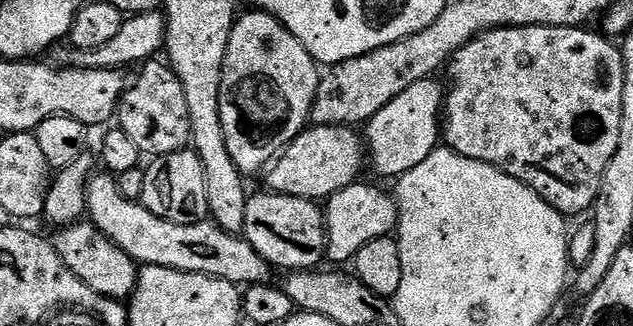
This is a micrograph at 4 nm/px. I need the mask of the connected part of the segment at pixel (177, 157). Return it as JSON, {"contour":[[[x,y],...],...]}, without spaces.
{"contour":[[[181,150],[165,156],[157,156],[149,164],[152,165],[147,165],[144,173],[146,186],[142,186],[140,195],[145,208],[152,211],[158,218],[166,218],[175,224],[203,224],[209,219],[206,202],[206,174],[202,170],[202,162],[195,150]]]}

